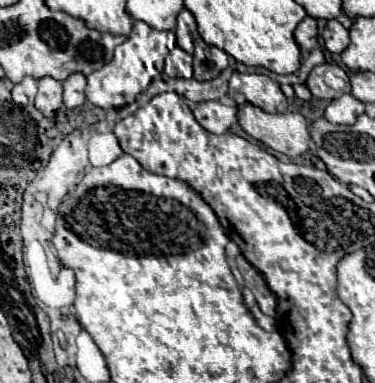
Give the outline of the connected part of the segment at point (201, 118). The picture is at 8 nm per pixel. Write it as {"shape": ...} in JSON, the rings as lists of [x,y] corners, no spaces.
{"shape":[[[217,100],[197,104],[193,114],[197,122],[213,134],[225,134],[233,124],[237,124],[237,106],[225,106]]]}

